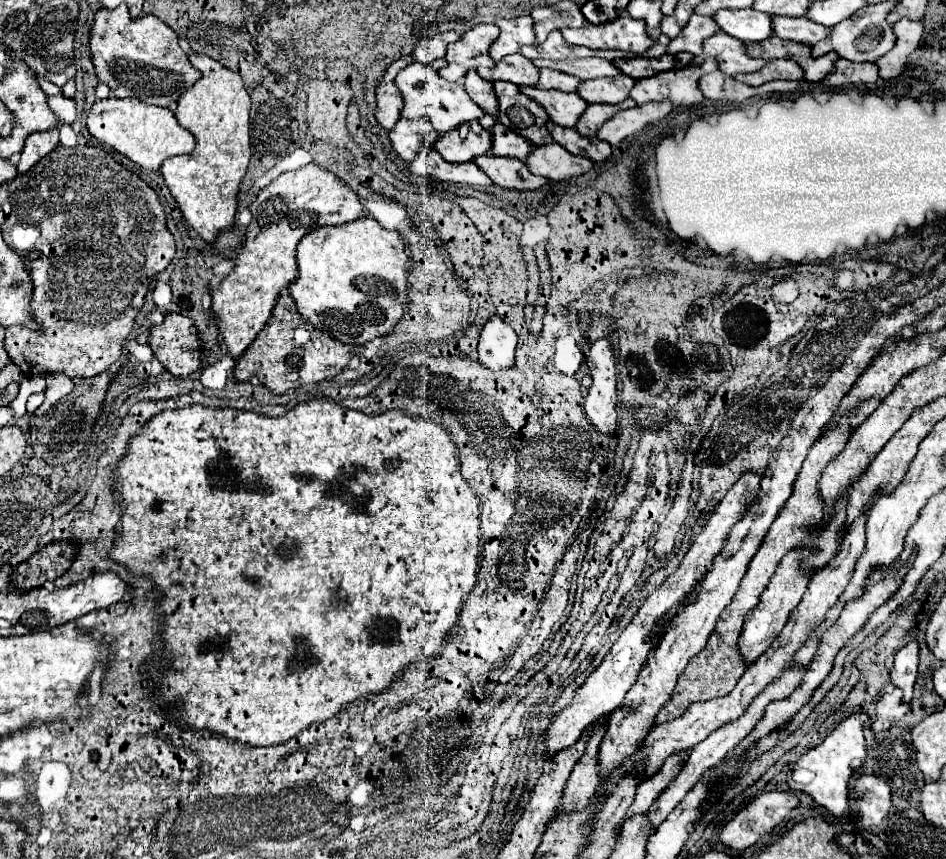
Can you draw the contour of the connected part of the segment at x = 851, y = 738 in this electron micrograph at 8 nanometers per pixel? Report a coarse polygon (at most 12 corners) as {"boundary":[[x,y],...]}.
{"boundary":[[866,713],[844,719],[794,763],[788,785],[836,817],[866,763]]}

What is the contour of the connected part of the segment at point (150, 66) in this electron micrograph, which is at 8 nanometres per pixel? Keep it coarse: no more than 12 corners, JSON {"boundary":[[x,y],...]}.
{"boundary":[[126,5],[90,31],[114,97],[172,107],[200,79],[178,35]]}

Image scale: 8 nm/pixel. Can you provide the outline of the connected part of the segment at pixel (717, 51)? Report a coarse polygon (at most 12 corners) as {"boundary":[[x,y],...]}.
{"boundary":[[728,33],[704,41],[700,59],[714,57],[726,75],[750,73],[766,59],[748,57],[746,45]]}

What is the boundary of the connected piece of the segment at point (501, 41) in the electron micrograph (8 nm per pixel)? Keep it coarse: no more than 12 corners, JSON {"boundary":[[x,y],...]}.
{"boundary":[[532,17],[498,19],[490,47],[498,63],[522,45],[534,45]]}

